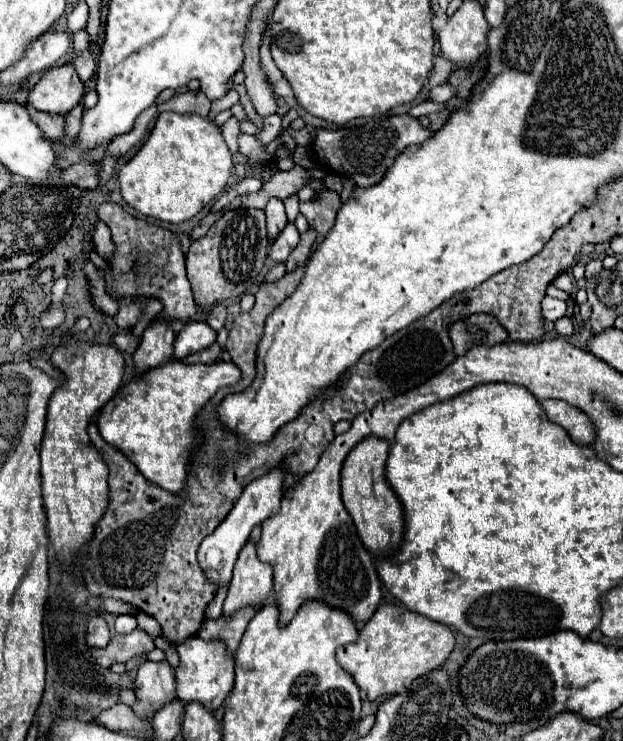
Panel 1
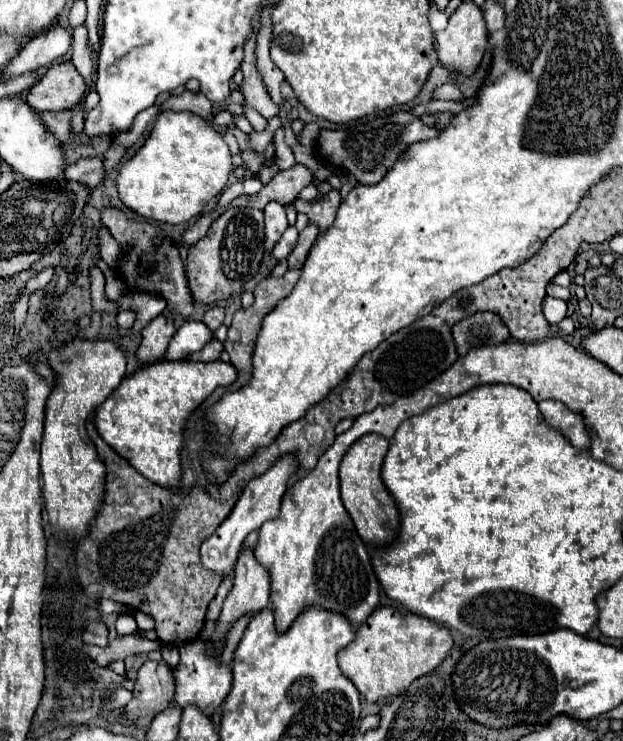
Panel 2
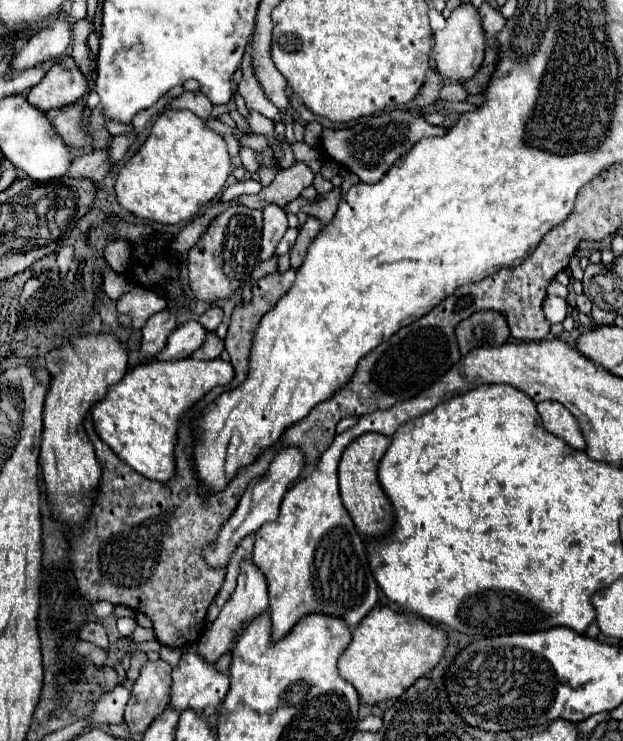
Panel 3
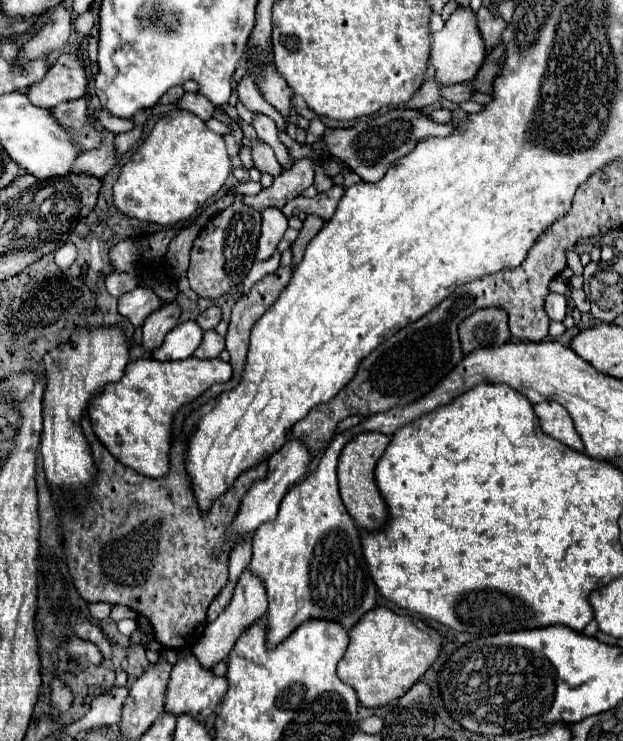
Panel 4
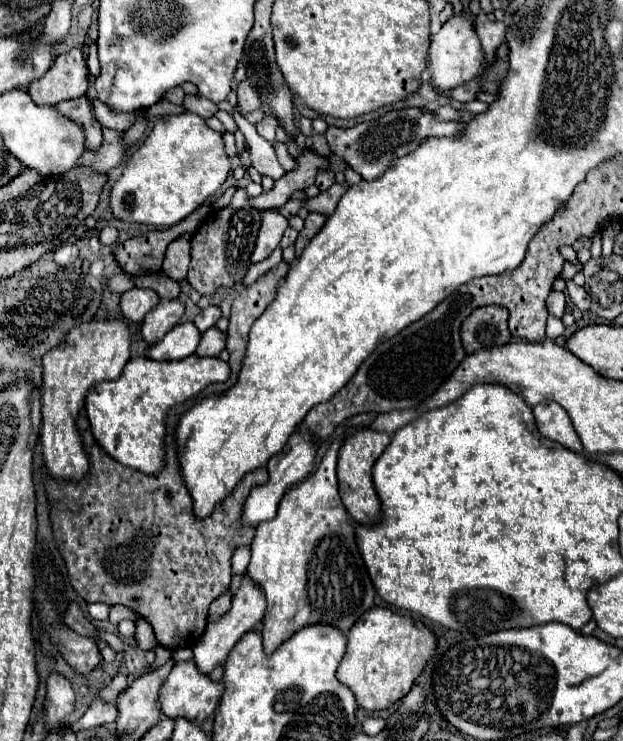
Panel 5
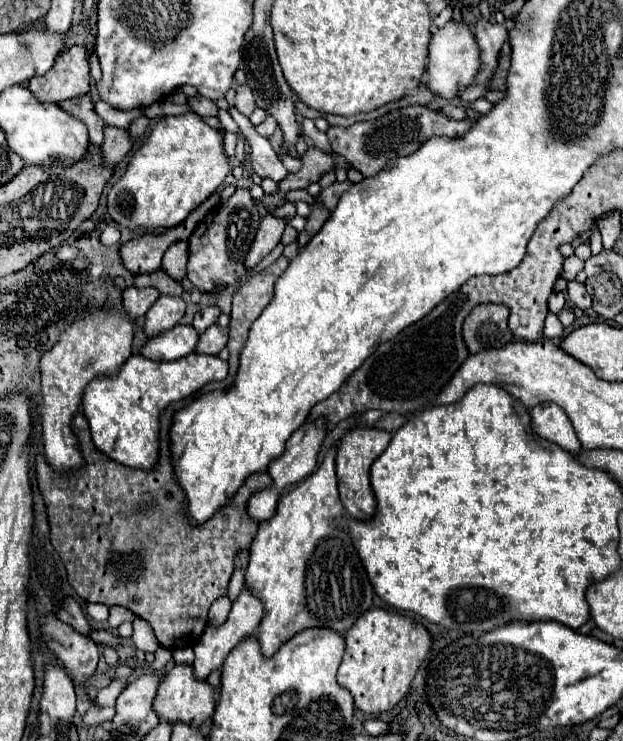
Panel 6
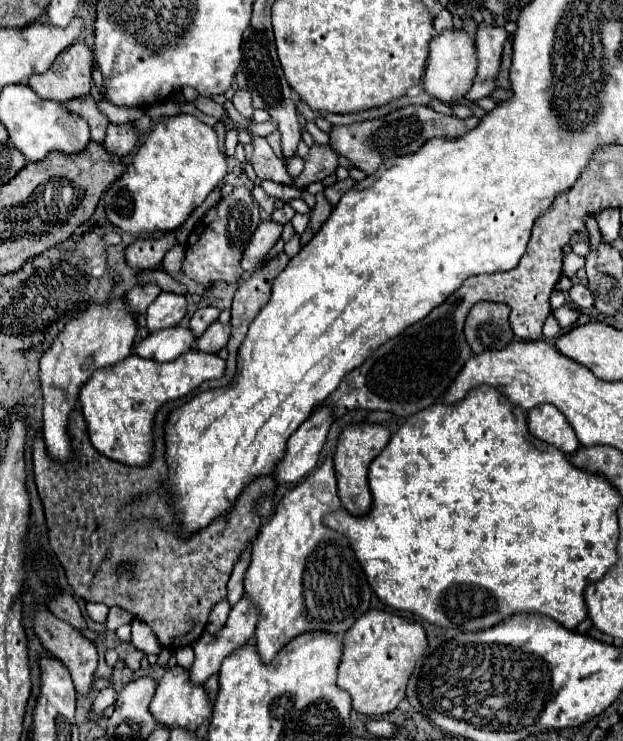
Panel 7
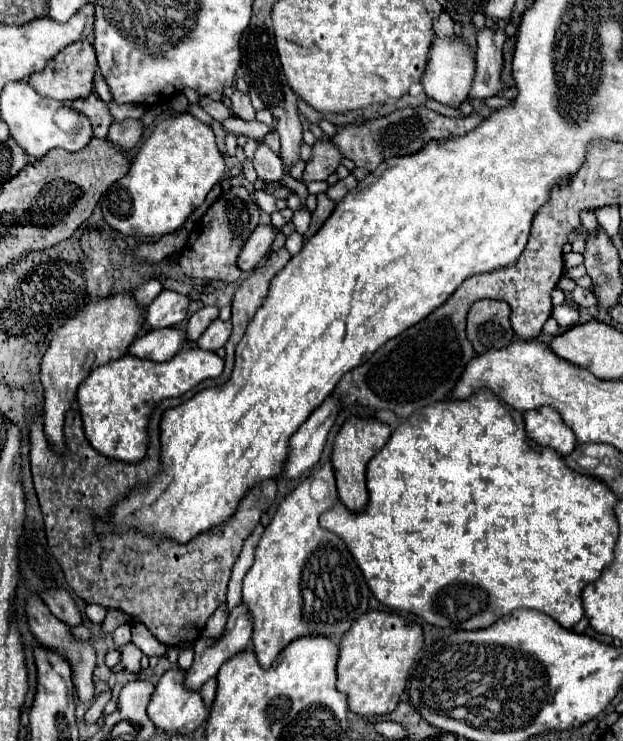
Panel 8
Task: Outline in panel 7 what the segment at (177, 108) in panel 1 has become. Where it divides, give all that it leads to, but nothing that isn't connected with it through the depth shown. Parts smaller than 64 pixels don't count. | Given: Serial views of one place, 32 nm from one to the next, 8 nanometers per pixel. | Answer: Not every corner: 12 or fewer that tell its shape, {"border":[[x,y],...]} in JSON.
{"border":[[198,96],[194,106],[208,116],[222,118],[226,112],[212,98]]}

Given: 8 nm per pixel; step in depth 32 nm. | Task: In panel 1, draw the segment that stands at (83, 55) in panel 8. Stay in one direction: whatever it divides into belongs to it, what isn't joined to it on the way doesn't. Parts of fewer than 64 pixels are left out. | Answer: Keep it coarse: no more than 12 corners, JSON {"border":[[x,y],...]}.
{"border":[[74,66],[42,74],[28,102],[66,114],[82,102],[84,84]]}

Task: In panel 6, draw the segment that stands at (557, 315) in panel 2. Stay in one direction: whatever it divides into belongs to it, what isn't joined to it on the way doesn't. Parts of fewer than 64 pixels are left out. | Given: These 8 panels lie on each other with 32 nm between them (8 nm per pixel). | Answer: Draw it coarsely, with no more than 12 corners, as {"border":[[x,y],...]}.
{"border":[[552,292],[548,310],[560,314],[566,304],[564,294]]}

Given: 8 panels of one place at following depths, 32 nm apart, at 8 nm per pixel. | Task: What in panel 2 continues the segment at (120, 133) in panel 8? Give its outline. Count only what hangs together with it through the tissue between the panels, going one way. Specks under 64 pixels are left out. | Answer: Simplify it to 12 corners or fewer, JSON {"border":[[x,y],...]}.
{"border":[[82,158],[64,170],[64,180],[92,190],[102,184],[102,158]]}

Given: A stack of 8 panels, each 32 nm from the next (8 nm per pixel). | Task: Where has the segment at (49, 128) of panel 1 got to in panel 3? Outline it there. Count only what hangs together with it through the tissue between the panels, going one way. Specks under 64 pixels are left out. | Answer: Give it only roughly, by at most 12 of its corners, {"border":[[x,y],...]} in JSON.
{"border":[[84,100],[46,112],[66,144],[90,146],[94,136],[78,128]]}

